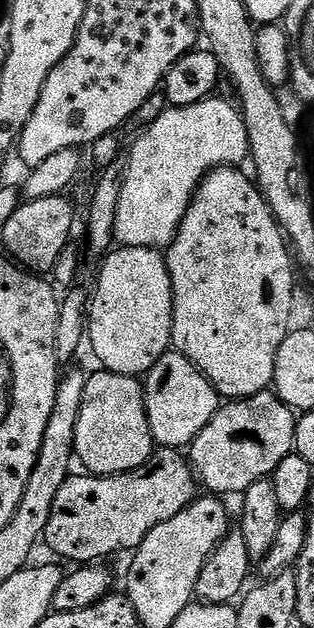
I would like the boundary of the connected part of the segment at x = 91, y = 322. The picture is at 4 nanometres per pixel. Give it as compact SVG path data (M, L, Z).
M117 246L115 249L103 256L100 267L100 276L96 279L96 288L91 288L90 302L88 304L88 318L86 320L86 339L92 343L92 351L96 354L96 359L101 368L106 371L113 371L119 375L135 375L137 377L147 376L148 370L165 355L172 347L172 278L168 272L168 260L157 248L127 247Z

